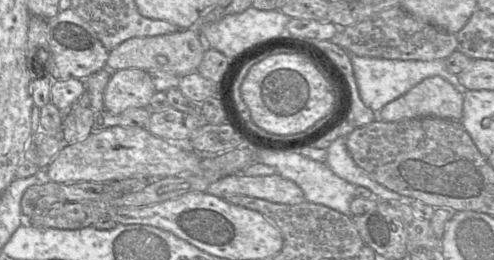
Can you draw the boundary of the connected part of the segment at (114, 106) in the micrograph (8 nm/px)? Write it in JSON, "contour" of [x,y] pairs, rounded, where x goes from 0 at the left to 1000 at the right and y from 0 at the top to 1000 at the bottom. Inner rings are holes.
{"contour":[[[277,262],[235,269],[211,342],[211,419],[241,442],[259,415],[294,415],[314,358],[300,273]]]}

